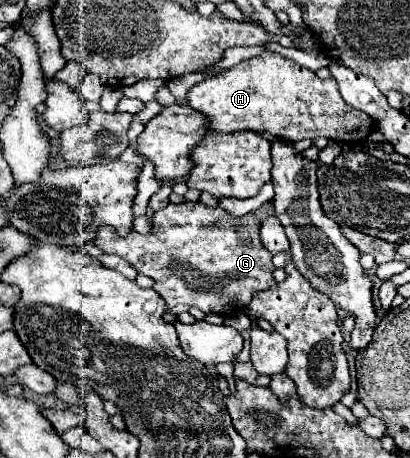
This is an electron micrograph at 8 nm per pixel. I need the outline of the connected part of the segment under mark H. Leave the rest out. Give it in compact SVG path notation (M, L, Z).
M261 53L253 59L241 61L235 67L223 71L217 77L209 77L187 91L187 105L207 117L207 127L215 133L235 133L235 131L255 131L263 133L269 131L273 137L279 139L319 139L327 137L333 141L347 141L347 143L363 143L367 141L369 131L373 129L373 119L363 111L353 109L347 105L337 91L335 79L319 79L313 71L299 67L295 61L281 57L279 53Z

